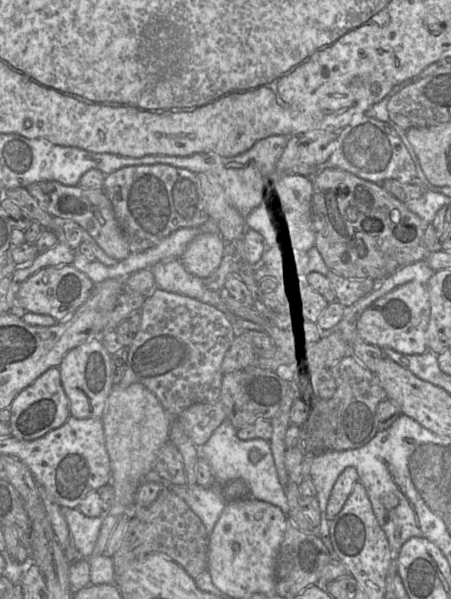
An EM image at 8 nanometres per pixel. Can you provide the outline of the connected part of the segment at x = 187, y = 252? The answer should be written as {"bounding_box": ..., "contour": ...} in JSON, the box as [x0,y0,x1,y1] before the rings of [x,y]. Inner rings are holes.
{"bounding_box":[179,232,223,279],"contour":[[[219,232],[200,234],[187,245],[179,259],[190,274],[205,279],[221,262],[223,241]]]}

